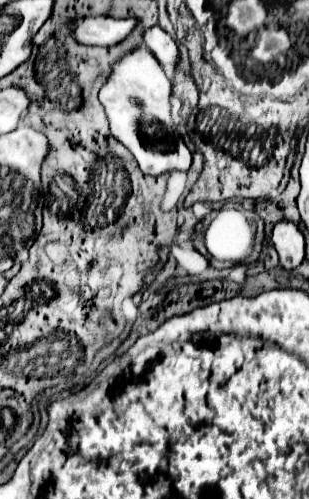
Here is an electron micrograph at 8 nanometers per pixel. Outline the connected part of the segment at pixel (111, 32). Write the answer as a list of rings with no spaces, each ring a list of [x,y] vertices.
[[[87,17],[75,23],[75,37],[83,45],[111,47],[125,41],[127,35],[137,27],[137,19],[115,19],[115,17]]]

